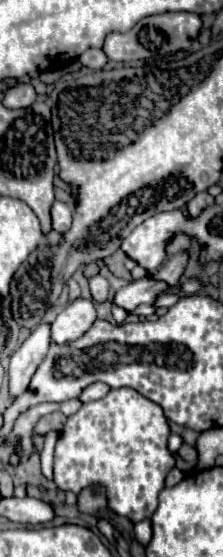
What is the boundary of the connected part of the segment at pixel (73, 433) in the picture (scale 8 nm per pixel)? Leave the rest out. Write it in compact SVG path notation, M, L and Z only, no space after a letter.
M132 388L110 390L108 396L82 404L82 408L68 418L62 432L64 434L56 442L54 454L54 484L60 490L70 490L78 494L86 486L102 484L106 488L108 508L118 516L128 518L132 524L138 524L156 512L158 494L164 488L164 478L176 464L174 454L170 454L168 450L170 426L164 410L156 402L140 396Z

